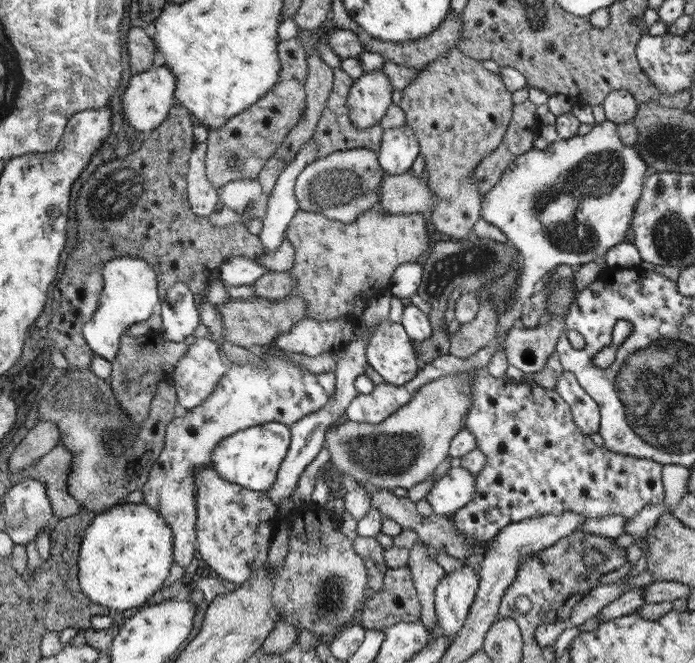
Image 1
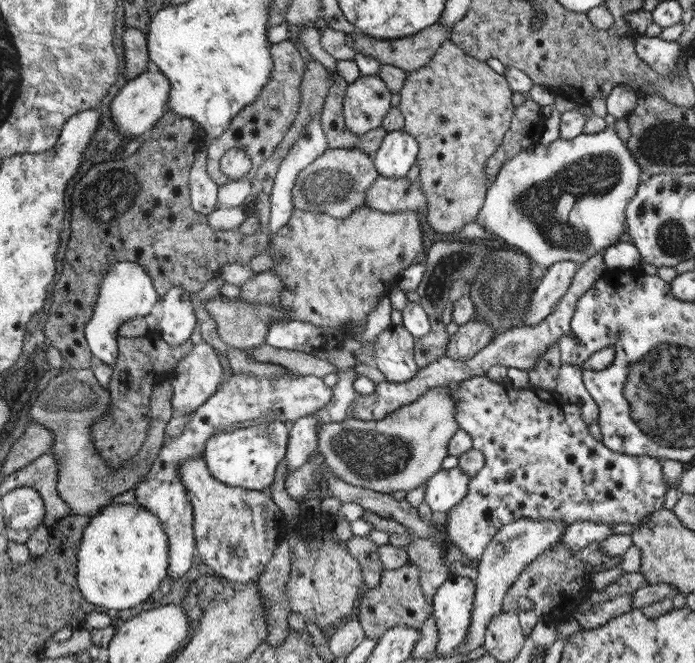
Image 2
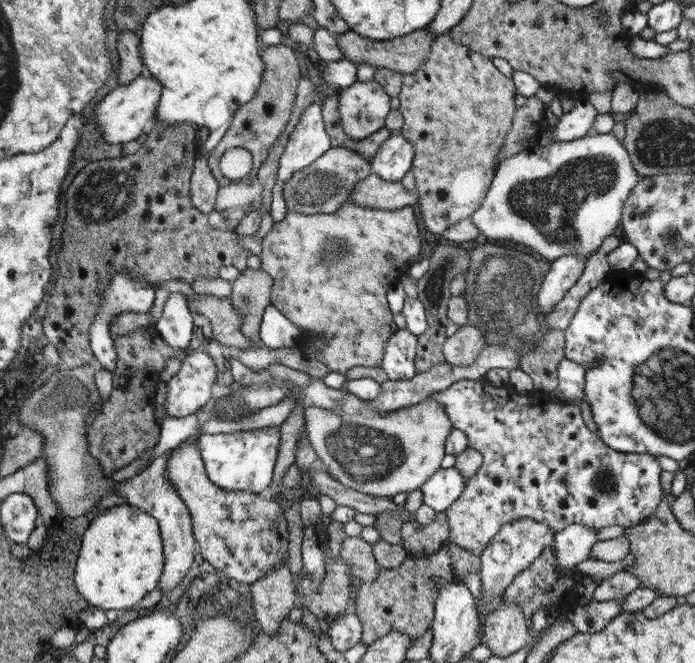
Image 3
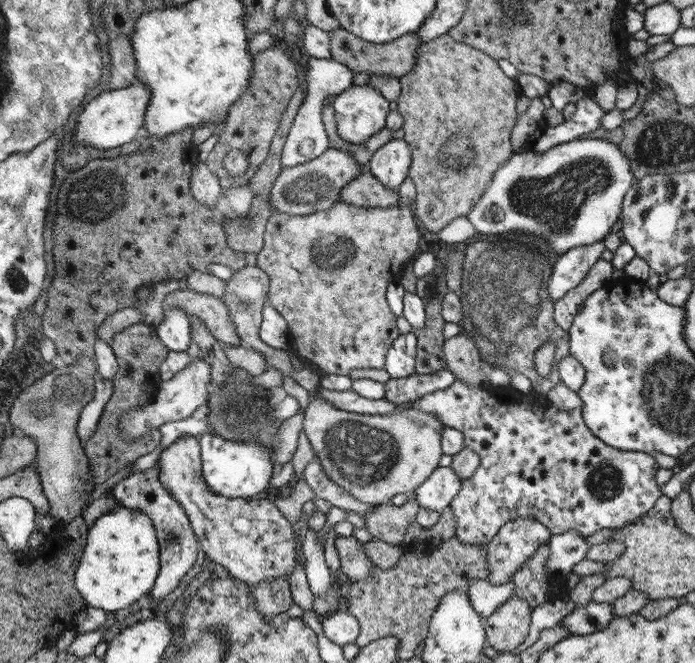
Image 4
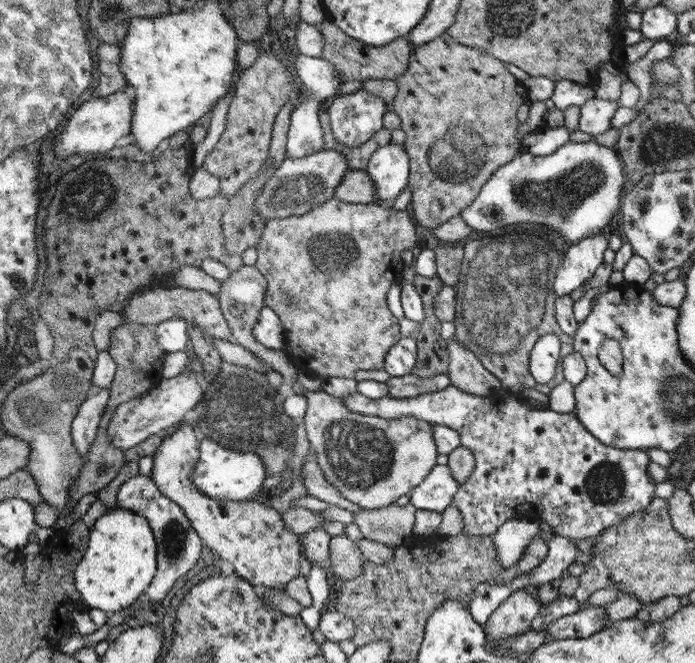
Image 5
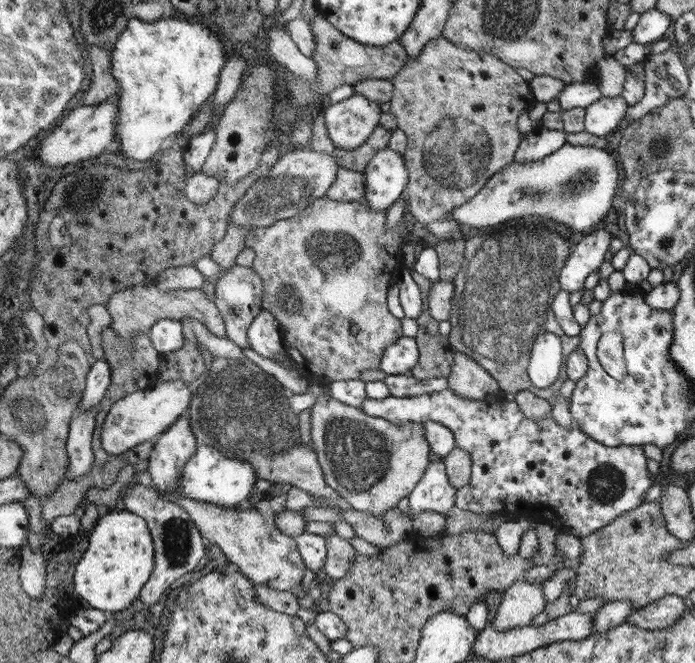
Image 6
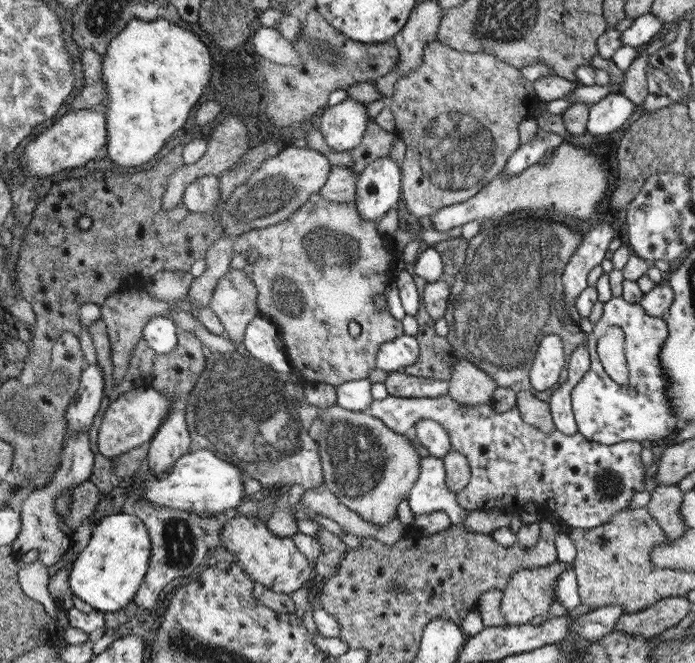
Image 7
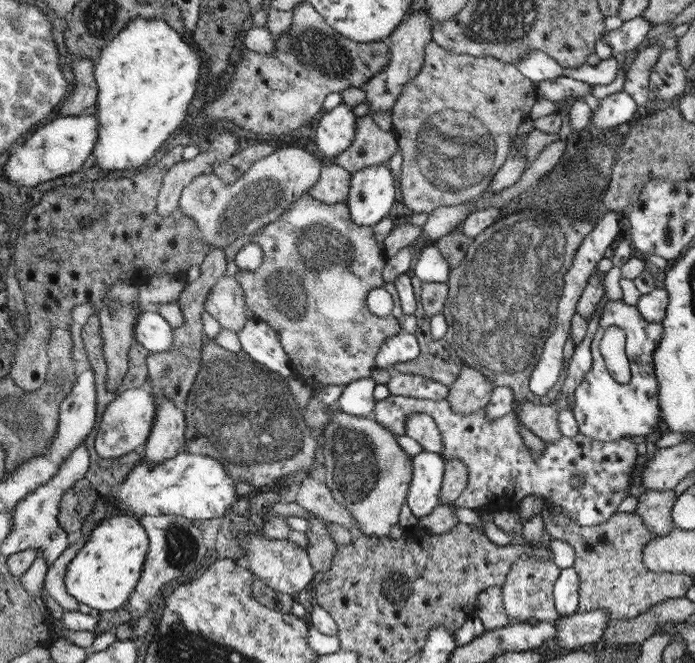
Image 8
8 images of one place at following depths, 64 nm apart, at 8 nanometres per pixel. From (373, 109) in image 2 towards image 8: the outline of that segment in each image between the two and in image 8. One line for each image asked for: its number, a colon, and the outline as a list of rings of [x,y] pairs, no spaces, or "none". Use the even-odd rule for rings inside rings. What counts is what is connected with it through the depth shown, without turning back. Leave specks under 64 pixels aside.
3: [[[375,78],[367,82],[355,82],[347,88],[343,88],[343,96],[339,96],[339,108],[343,114],[343,128],[347,136],[351,138],[367,138],[373,132],[381,130],[385,126],[385,118],[391,112],[389,108],[391,96],[383,90],[383,84],[379,84]]]
4: [[[371,84],[349,86],[335,96],[335,120],[339,136],[351,144],[363,144],[387,122],[389,100]]]
5: [[[367,90],[333,96],[329,112],[335,138],[351,148],[367,144],[367,140],[383,128],[383,116],[387,114],[385,106],[387,102]]]
6: [[[353,94],[341,102],[323,108],[325,128],[339,148],[359,148],[371,138],[371,132],[379,126],[381,110],[377,100],[369,100],[363,94]]]
7: [[[353,98],[329,106],[317,120],[327,146],[335,152],[347,152],[359,146],[371,122],[373,118],[367,114],[367,104]]]
8: [[[339,104],[335,106],[333,110],[325,112],[319,122],[317,122],[317,128],[315,128],[315,146],[317,150],[327,158],[331,156],[337,156],[337,154],[343,154],[353,142],[355,142],[355,134],[357,134],[357,128],[359,128],[359,116],[355,114],[355,106],[351,104]]]

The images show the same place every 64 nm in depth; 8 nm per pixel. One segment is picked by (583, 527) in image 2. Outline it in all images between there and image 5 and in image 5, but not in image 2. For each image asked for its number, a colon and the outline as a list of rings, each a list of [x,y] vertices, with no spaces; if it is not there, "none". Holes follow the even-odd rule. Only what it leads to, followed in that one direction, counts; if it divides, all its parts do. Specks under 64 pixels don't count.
3: [[[569,524],[561,532],[557,532],[553,538],[551,550],[555,552],[559,566],[571,568],[571,566],[577,566],[581,560],[587,560],[591,554],[591,546],[599,542],[597,530],[599,528],[585,526],[585,524],[583,526]]]
4: [[[571,528],[567,532],[551,536],[547,548],[549,548],[549,560],[547,560],[549,574],[561,578],[567,576],[577,562],[585,560],[589,542],[587,538],[581,536],[579,530]]]
5: [[[553,536],[549,542],[547,542],[547,546],[549,546],[549,552],[547,552],[547,556],[545,556],[545,560],[531,572],[531,576],[521,576],[521,578],[513,578],[513,580],[509,580],[507,584],[489,584],[489,582],[479,582],[473,590],[471,590],[471,600],[469,600],[469,614],[471,614],[471,618],[477,622],[477,624],[481,624],[481,626],[485,626],[485,620],[499,608],[499,604],[503,602],[503,600],[507,600],[509,598],[509,594],[513,594],[513,592],[517,592],[517,590],[521,590],[525,584],[529,584],[529,582],[533,582],[533,584],[549,584],[549,582],[553,582],[553,580],[559,580],[561,576],[563,576],[563,572],[573,564],[573,562],[577,562],[577,558],[581,556],[581,550],[577,548],[577,540],[571,540],[571,538],[563,538],[563,536]]]

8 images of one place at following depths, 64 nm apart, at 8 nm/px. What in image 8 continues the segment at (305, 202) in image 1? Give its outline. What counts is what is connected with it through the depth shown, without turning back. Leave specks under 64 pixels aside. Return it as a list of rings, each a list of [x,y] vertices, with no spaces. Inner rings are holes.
[[[283,148],[251,164],[251,168],[229,186],[221,184],[213,172],[193,178],[193,182],[181,192],[179,210],[183,216],[197,222],[197,230],[203,240],[209,242],[209,248],[229,246],[243,234],[253,234],[255,230],[279,220],[291,204],[299,202],[301,196],[319,184],[317,180],[325,164],[327,160],[319,160],[303,148]]]

